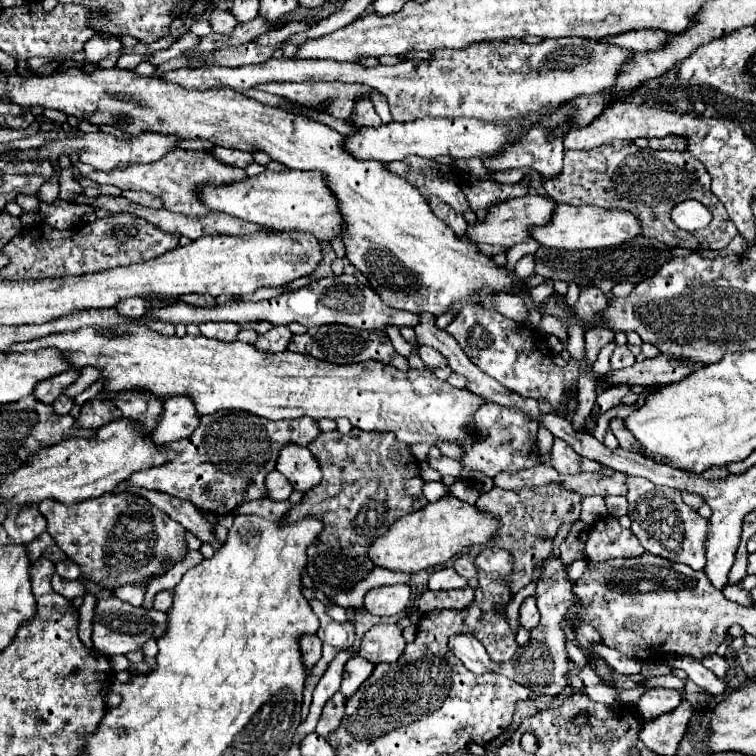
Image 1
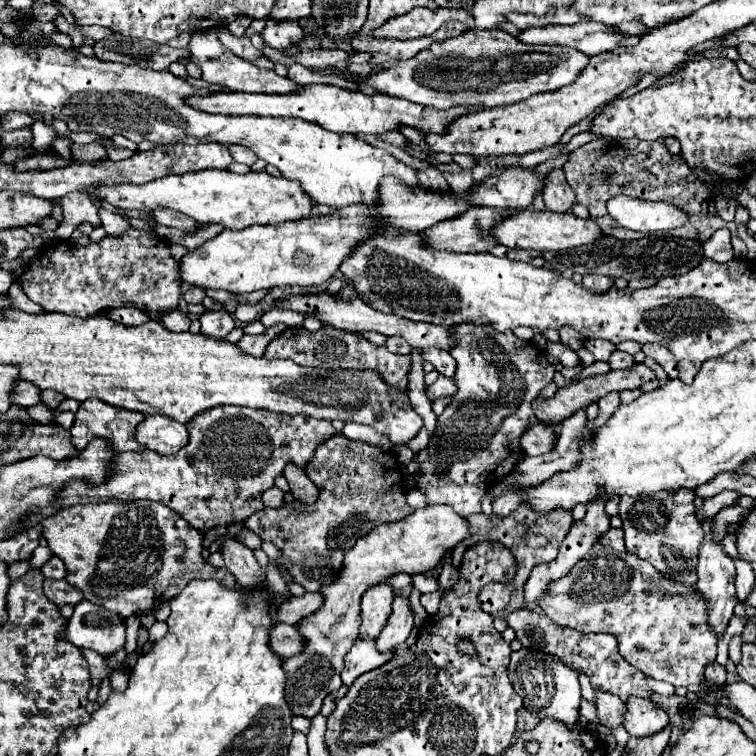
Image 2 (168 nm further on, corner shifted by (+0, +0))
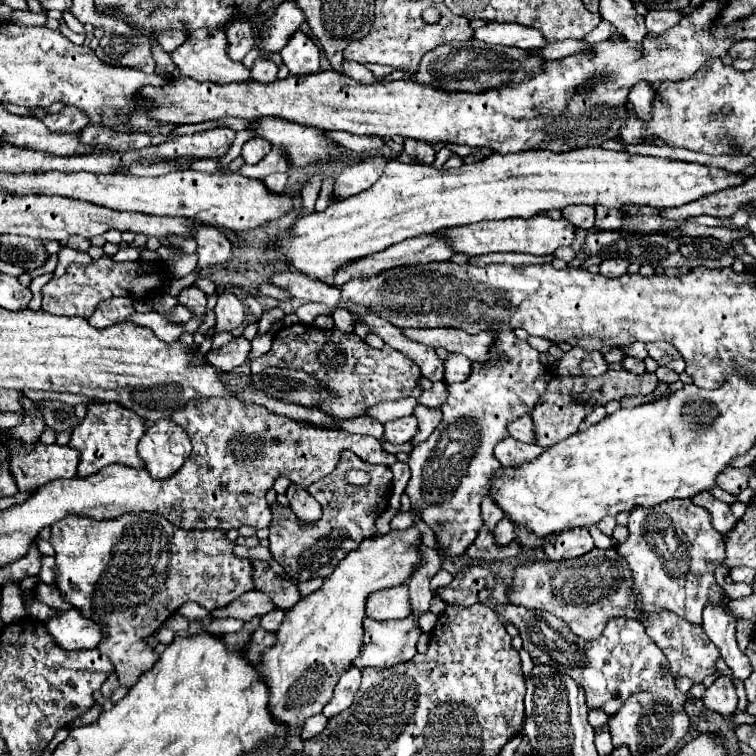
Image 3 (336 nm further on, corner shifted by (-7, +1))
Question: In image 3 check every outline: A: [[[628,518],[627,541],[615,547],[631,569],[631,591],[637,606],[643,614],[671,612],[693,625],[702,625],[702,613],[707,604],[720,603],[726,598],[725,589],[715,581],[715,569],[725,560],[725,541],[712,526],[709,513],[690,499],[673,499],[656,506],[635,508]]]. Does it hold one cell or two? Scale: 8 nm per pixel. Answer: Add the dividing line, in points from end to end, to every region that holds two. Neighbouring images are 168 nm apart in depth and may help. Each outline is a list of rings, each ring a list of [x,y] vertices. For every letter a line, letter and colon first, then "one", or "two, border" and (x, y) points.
A: one

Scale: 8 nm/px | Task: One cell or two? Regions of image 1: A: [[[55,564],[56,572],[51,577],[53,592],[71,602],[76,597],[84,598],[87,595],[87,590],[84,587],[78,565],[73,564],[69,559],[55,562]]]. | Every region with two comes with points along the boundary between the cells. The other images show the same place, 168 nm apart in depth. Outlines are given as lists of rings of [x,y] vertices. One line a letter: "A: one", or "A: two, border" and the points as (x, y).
A: two, border (55, 573), (65, 579), (81, 579)

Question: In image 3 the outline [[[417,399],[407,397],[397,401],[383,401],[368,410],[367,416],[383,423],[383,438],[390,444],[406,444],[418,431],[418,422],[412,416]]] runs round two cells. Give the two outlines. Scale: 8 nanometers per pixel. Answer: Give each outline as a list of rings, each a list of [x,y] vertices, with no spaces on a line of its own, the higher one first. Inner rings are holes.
[[[412,397],[397,401],[383,401],[373,405],[371,409],[368,410],[367,416],[385,423],[396,420],[396,418],[411,416],[413,409],[415,409],[417,405],[417,399]]]
[[[404,416],[383,423],[383,427],[383,438],[385,438],[385,441],[399,445],[406,444],[406,442],[412,440],[411,438],[418,431],[418,422],[416,422],[415,416]]]

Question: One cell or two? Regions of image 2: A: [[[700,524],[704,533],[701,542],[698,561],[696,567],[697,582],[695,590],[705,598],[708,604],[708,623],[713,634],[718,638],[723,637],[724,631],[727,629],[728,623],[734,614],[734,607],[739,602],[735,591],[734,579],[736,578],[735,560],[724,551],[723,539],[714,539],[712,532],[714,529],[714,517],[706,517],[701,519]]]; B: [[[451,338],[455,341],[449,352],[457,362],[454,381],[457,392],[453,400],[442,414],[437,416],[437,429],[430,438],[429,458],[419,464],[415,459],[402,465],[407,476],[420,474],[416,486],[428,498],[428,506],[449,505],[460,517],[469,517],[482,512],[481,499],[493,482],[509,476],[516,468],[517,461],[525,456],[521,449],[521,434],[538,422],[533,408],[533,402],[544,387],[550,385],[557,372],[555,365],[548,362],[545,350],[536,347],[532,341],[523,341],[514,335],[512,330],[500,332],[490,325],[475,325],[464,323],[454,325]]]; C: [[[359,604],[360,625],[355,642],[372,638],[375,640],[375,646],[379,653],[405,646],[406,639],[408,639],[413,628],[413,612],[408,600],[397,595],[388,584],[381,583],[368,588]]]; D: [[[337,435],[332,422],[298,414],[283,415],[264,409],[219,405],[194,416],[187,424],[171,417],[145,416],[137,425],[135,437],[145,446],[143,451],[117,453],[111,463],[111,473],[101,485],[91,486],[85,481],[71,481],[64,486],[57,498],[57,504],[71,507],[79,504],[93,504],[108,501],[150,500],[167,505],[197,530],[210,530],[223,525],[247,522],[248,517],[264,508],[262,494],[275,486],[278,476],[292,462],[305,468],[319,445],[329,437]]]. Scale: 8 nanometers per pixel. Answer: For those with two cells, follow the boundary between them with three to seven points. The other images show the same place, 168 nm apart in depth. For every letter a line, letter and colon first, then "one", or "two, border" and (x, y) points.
A: one
B: one
C: two, border (396, 593), (391, 603), (391, 612), (375, 639)
D: two, border (187, 424), (188, 440), (175, 452), (165, 455), (162, 452), (145, 448)

